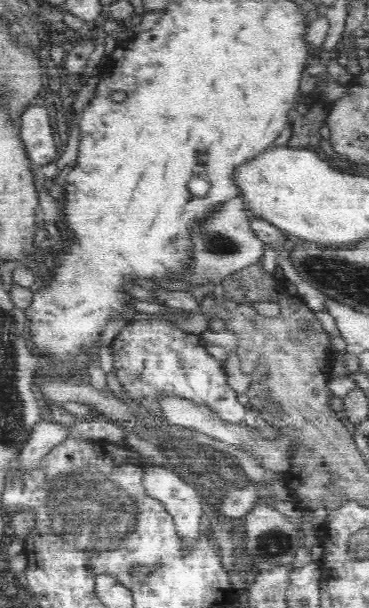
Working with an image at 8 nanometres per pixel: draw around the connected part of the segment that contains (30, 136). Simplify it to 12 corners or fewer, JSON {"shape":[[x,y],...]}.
{"shape":[[46,102],[21,115],[20,137],[39,168],[57,158]]}

